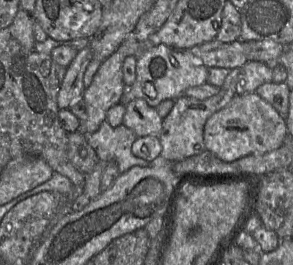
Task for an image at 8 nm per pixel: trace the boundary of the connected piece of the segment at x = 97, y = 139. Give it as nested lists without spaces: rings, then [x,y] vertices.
[[[105,120],[99,129],[87,135],[86,139],[97,154],[99,161],[116,162],[120,174],[134,166],[147,167],[154,164],[133,155],[131,148],[137,136],[122,124],[113,128]]]

